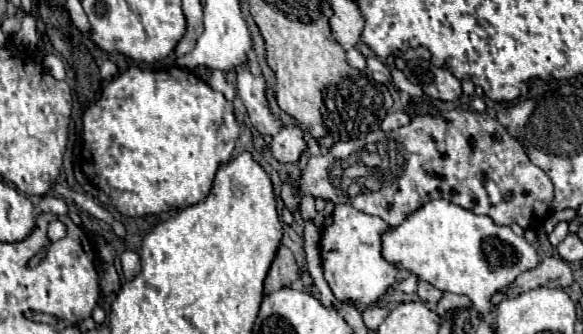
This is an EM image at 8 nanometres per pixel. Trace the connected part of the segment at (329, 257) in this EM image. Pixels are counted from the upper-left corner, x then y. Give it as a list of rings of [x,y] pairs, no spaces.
[[[336,205],[332,225],[322,229],[320,257],[324,279],[330,285],[336,301],[368,307],[376,303],[398,277],[398,265],[382,257],[382,233],[390,229],[380,217],[356,211],[352,205]]]

